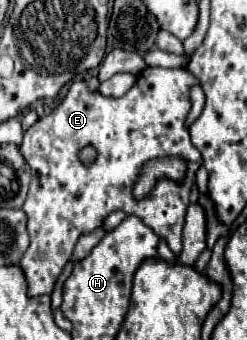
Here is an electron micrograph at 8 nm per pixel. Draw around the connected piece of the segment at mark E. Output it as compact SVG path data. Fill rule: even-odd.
M144 68L138 74L136 84L122 98L104 98L98 92L90 92L86 82L78 80L70 84L66 98L52 114L40 118L24 134L20 154L30 166L32 182L22 206L28 216L30 246L20 268L28 282L28 296L52 294L54 282L70 260L76 240L82 234L100 228L104 218L114 210L136 214L148 228L166 240L176 256L182 252L178 256L180 264L192 266L196 262L206 248L206 220L200 206L188 208L188 198L196 182L196 172L202 166L202 154L190 142L184 120L192 106L190 88L198 84L200 80L188 68ZM90 144L98 150L98 158L86 168L80 164L78 152ZM170 154L178 154L190 162L184 186L162 182L162 186L154 188L154 196L134 202L134 198L130 198L130 186L134 184L134 178L138 178L142 162Z

